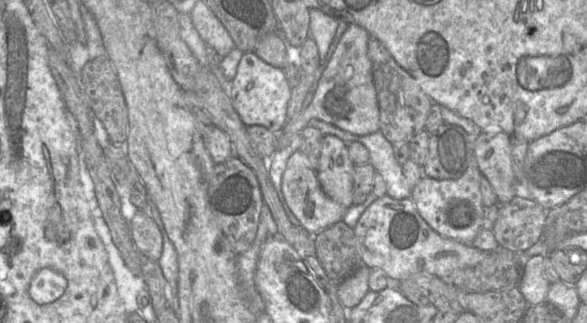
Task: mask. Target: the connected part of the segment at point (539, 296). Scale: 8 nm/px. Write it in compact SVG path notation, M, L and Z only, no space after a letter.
M533 256L526 259L518 288L529 306L547 303L550 283L544 276L545 256Z

